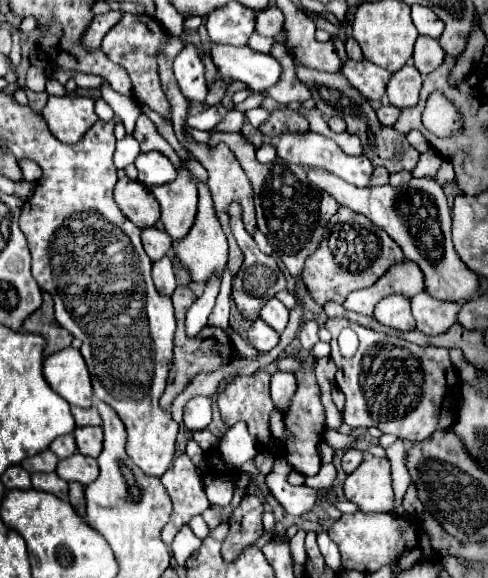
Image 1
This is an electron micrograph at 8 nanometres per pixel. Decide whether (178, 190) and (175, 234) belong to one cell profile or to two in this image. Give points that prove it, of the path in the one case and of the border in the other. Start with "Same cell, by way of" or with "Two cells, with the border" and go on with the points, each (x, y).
Same cell, by way of (175, 212)

